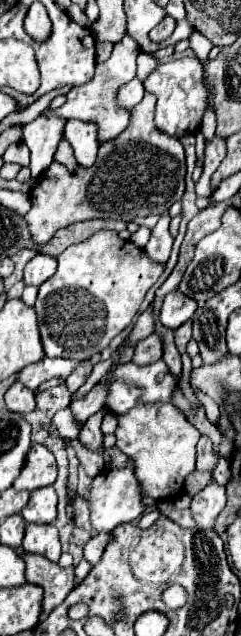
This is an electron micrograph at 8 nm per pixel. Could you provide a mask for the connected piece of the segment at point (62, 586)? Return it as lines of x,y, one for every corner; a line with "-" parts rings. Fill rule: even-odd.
24,554
24,560
26,560
26,580
28,580
30,584
36,584
36,586
44,588
44,602
42,602
42,616
40,616
40,620
42,620
42,618
48,616
58,604
64,602
64,598
70,594
68,588
74,588
74,566
60,568
60,564
50,562
50,560
44,560
44,556
34,556
34,554

